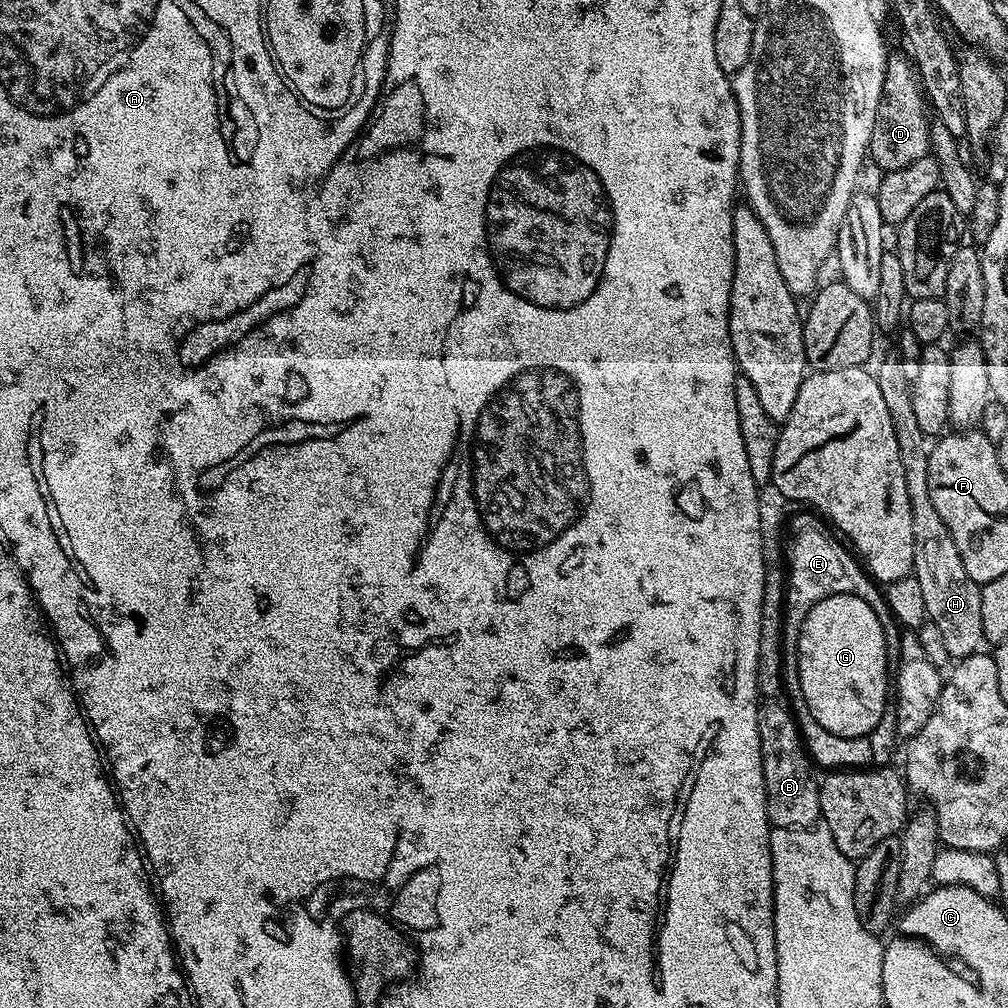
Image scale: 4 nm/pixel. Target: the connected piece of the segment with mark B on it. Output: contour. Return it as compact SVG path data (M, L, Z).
M764 702L760 704L758 714L758 738L762 750L762 774L766 786L766 810L768 822L772 828L810 828L821 819L820 814L820 780L816 776L812 757L804 746L804 738L796 718L792 715L789 705L781 702Z

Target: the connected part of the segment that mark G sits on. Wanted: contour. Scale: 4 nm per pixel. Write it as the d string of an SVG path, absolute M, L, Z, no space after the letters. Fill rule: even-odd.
M834 594L830 598L822 598L822 602L818 602L818 606L814 606L802 622L798 654L798 678L802 682L806 706L810 706L814 719L825 730L830 730L830 734L844 738L868 737L874 726L878 726L878 718L882 718L882 710L886 706L886 686L890 682L886 666L886 634L882 630L882 622L878 622L878 614L874 614L874 610L870 610L870 606L854 594Z

